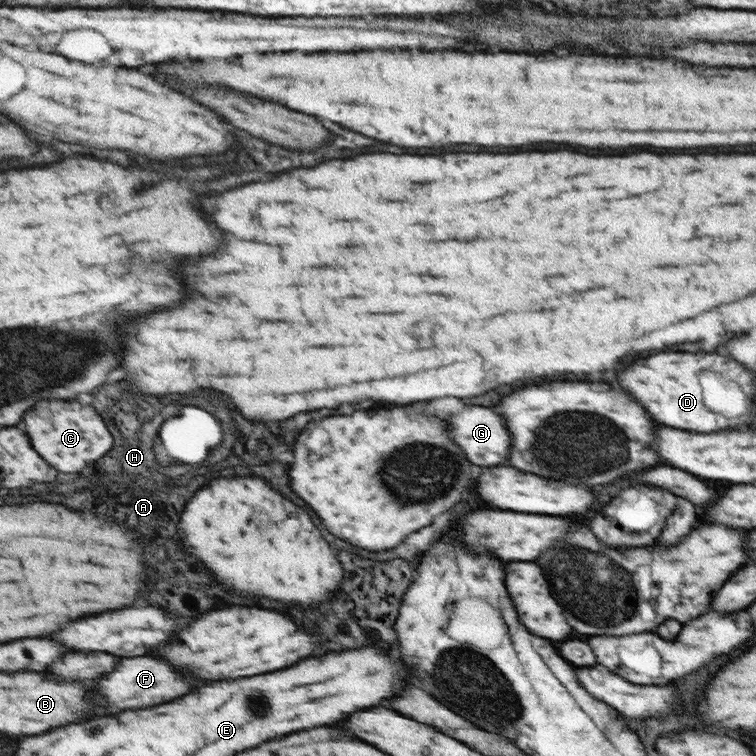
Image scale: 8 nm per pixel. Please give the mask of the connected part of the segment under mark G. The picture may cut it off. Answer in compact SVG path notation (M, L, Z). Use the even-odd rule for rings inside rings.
M465 406L463 412L449 416L449 424L453 424L453 440L465 448L465 456L473 460L477 466L497 466L497 464L507 464L509 448L511 448L511 434L507 432L505 420L501 414L481 408L481 406Z

